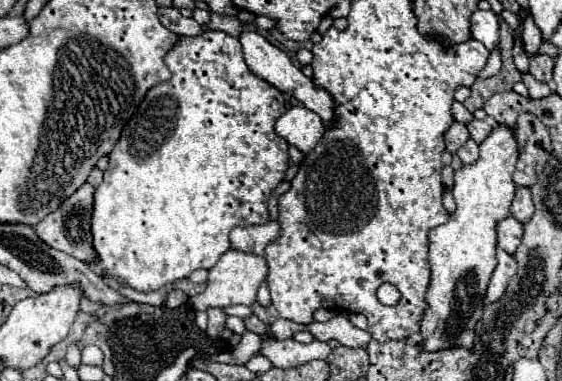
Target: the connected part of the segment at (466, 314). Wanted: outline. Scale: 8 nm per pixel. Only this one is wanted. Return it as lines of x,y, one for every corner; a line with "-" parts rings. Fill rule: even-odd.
500,125
480,145
480,159
456,171
452,195
456,211
448,223
430,231
430,285
426,311
420,319
420,347
442,351
448,347
472,349
474,327
484,309
488,279
496,267
496,223
510,217
516,185
512,181
518,145
510,127

